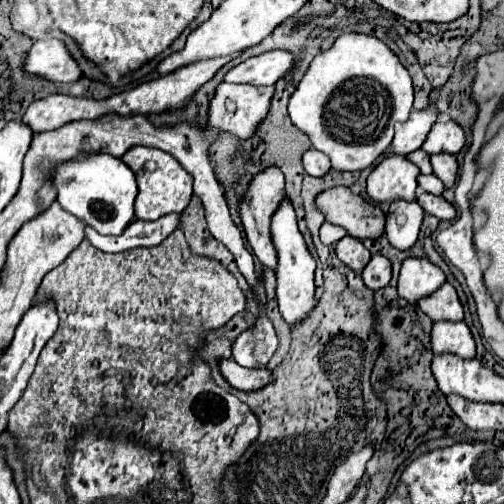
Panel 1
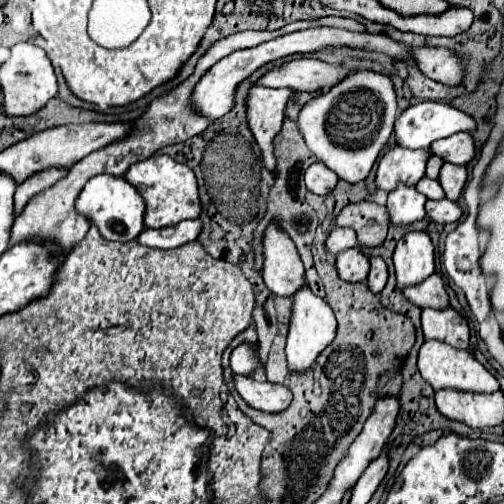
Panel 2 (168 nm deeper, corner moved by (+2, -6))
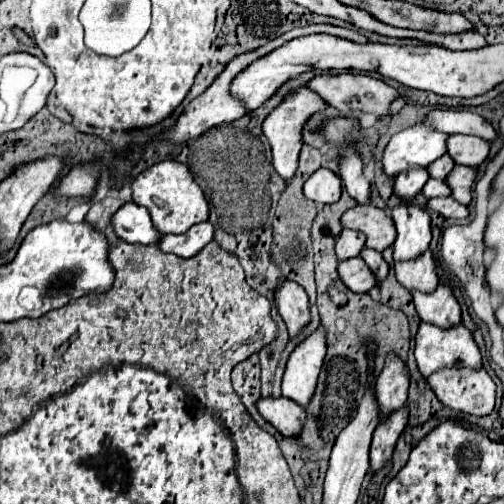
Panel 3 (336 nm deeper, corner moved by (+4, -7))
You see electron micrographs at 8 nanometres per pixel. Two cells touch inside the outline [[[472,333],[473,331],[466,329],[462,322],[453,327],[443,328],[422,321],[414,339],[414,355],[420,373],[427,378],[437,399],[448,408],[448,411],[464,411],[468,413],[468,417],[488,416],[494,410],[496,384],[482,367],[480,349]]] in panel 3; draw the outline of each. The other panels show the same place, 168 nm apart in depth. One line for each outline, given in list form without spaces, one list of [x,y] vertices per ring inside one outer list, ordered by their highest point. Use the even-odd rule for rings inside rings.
[[[425,321],[420,322],[418,333],[416,333],[414,339],[416,341],[414,355],[422,376],[427,378],[431,373],[442,369],[442,367],[480,368],[483,365],[481,353],[472,333],[473,331],[466,329],[462,322],[449,328],[438,327]]]
[[[482,366],[480,368],[471,367],[442,367],[438,371],[434,371],[427,377],[428,384],[434,390],[437,399],[448,408],[448,411],[452,412],[452,409],[456,411],[464,411],[468,413],[466,416],[488,416],[495,406],[496,399],[496,384],[493,379],[488,375],[486,369]]]

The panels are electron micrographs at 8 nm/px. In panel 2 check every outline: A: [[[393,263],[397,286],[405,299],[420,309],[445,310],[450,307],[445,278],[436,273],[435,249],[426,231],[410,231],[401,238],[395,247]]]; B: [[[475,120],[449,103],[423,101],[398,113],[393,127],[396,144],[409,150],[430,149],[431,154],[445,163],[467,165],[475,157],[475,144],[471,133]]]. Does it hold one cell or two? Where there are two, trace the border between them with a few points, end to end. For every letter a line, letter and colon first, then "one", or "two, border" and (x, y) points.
A: two, border (435, 273), (419, 284), (410, 285), (402, 290)
B: two, border (470, 133), (468, 131), (456, 131), (436, 139), (429, 148)

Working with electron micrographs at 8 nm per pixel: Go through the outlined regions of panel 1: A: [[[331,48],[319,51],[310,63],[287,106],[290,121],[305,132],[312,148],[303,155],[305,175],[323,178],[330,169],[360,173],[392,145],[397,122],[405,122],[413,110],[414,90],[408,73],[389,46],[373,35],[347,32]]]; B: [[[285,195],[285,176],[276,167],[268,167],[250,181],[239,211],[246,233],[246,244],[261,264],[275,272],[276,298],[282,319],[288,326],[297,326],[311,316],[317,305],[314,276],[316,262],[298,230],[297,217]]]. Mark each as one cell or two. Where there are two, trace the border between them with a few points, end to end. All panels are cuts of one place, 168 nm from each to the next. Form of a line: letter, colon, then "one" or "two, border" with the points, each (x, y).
A: two, border (312, 147), (321, 151), (330, 160), (331, 168)
B: two, border (284, 197), (270, 217), (270, 238), (276, 252), (275, 273)

